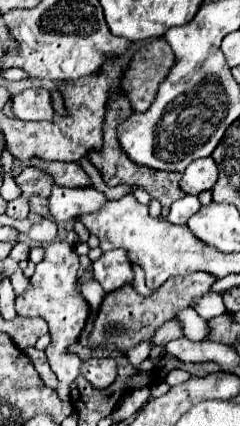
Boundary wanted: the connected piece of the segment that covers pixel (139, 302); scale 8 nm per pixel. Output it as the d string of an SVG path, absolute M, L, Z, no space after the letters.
M188 273L188 277L172 277L164 285L156 287L152 295L144 297L134 291L132 285L122 285L120 289L108 293L100 305L100 311L94 321L94 329L88 337L90 345L106 347L114 345L118 353L126 353L142 341L152 341L152 333L160 329L168 319L172 319L180 309L192 307L192 303L212 291L212 285L218 279L212 273Z

